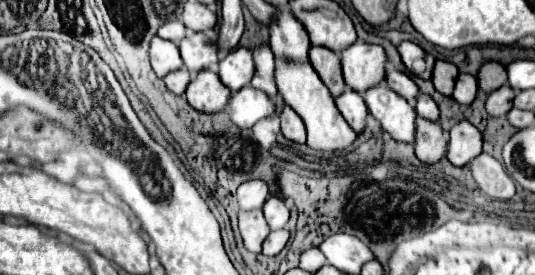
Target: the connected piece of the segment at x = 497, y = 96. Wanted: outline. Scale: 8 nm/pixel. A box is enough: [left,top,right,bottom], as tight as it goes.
[486,84,514,116]

